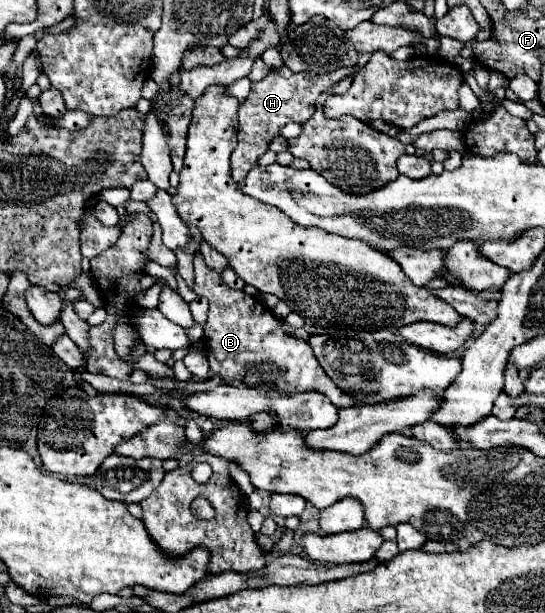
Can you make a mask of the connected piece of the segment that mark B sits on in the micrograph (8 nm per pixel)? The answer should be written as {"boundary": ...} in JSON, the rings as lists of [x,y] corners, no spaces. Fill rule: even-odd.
{"boundary":[[[194,253],[194,285],[192,291],[210,301],[208,321],[204,325],[206,339],[206,357],[210,365],[210,379],[220,377],[224,383],[234,387],[254,387],[262,393],[280,391],[284,395],[318,391],[326,395],[338,409],[352,407],[354,397],[344,395],[318,365],[312,347],[288,335],[272,311],[256,297],[246,295],[244,291],[230,289],[222,283],[220,275],[206,267],[202,255]]]}

